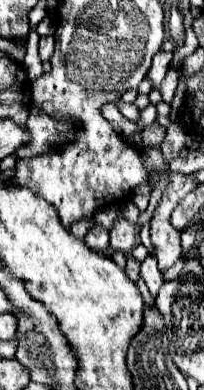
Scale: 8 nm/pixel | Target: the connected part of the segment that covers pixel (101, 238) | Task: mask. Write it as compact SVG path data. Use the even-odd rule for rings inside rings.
M95 225L89 231L89 235L85 237L85 243L95 251L105 251L109 247L109 229L105 229L101 225Z

